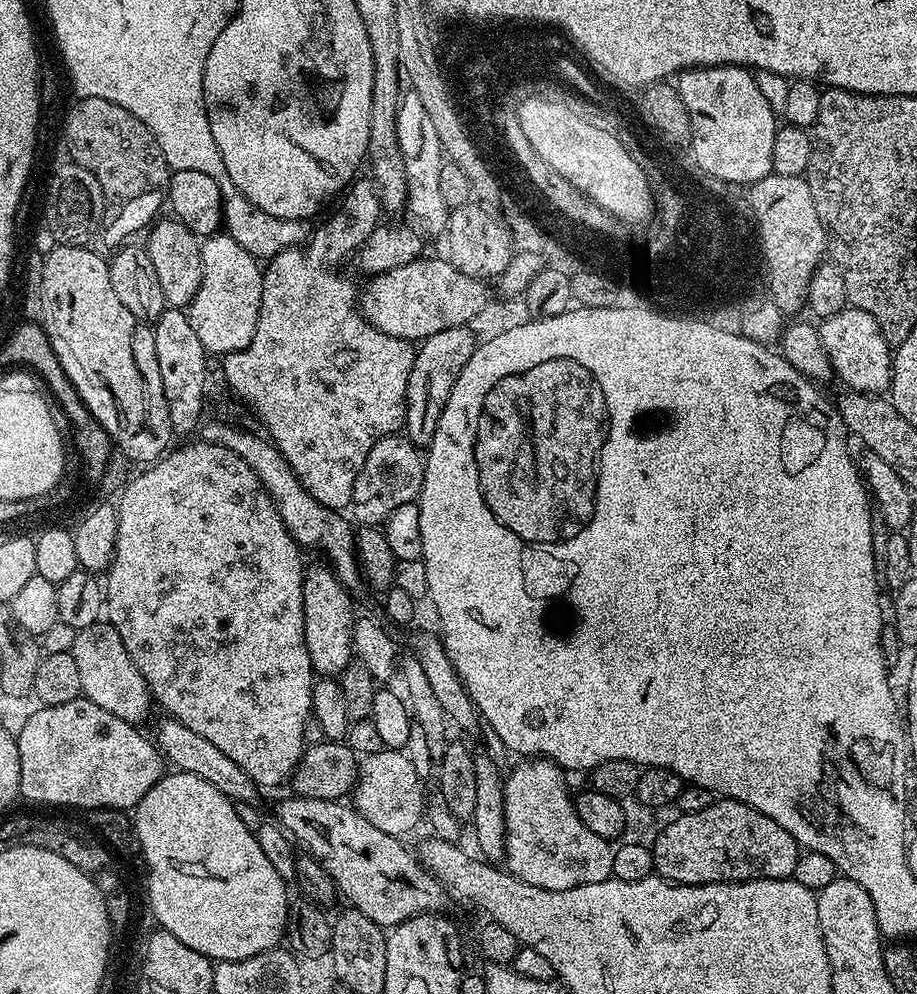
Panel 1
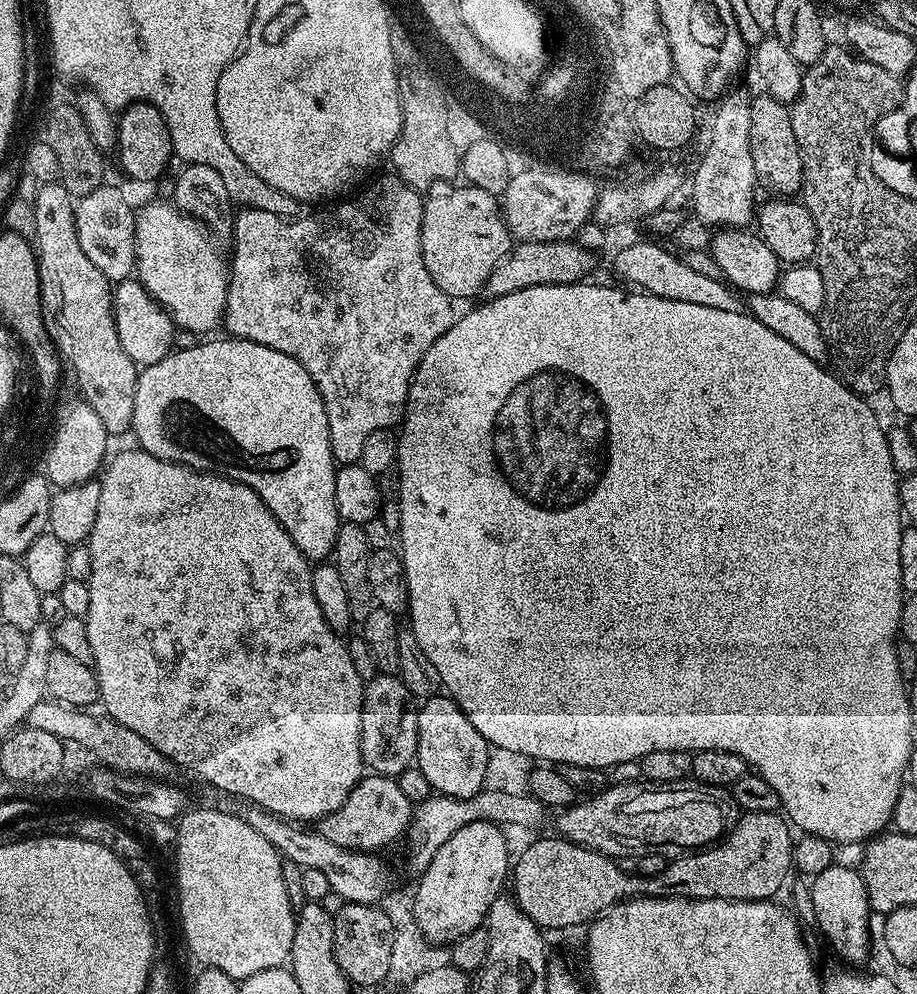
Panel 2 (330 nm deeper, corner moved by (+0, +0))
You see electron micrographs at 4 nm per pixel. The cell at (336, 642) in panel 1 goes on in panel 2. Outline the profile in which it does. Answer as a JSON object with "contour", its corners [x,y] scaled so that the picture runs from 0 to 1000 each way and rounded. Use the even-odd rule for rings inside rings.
{"contour":[[[236,340],[197,354],[189,352],[177,364],[152,371],[142,432],[143,438],[148,438],[147,446],[168,461],[215,471],[217,475],[232,474],[273,489],[335,563],[357,564],[373,524],[364,501],[369,468],[362,459],[356,408],[342,380],[334,376],[329,364],[308,356],[308,352],[294,352],[294,348],[272,342],[231,341]]]}

